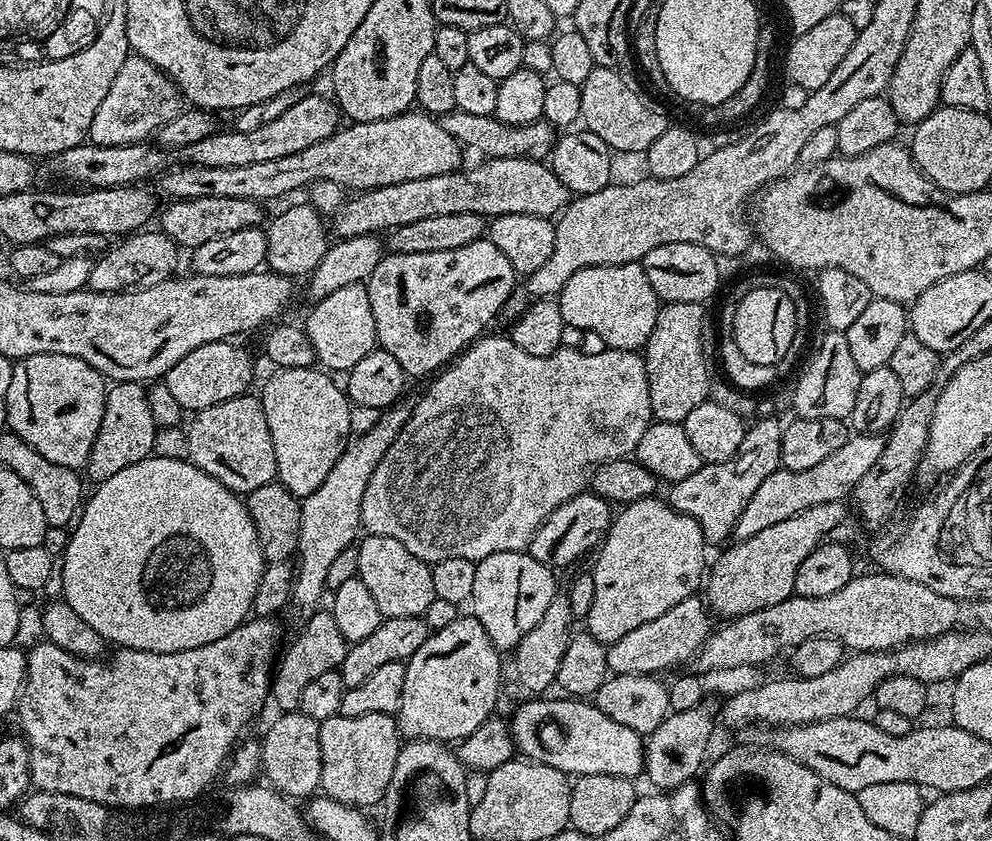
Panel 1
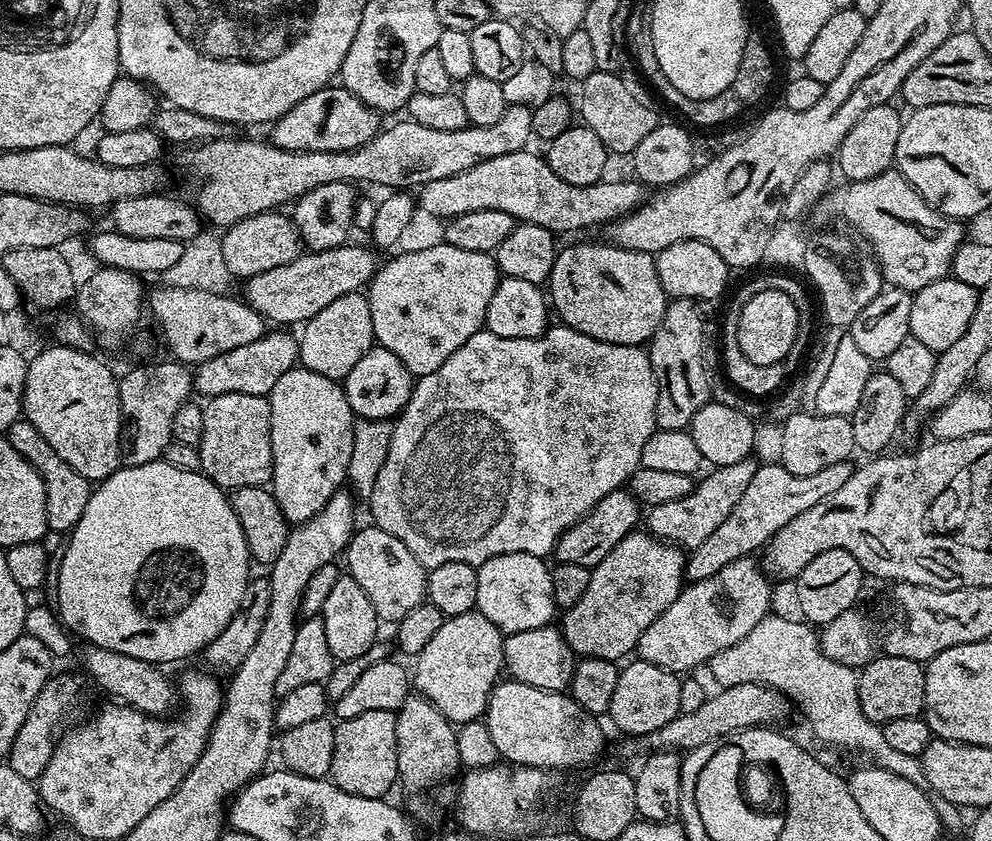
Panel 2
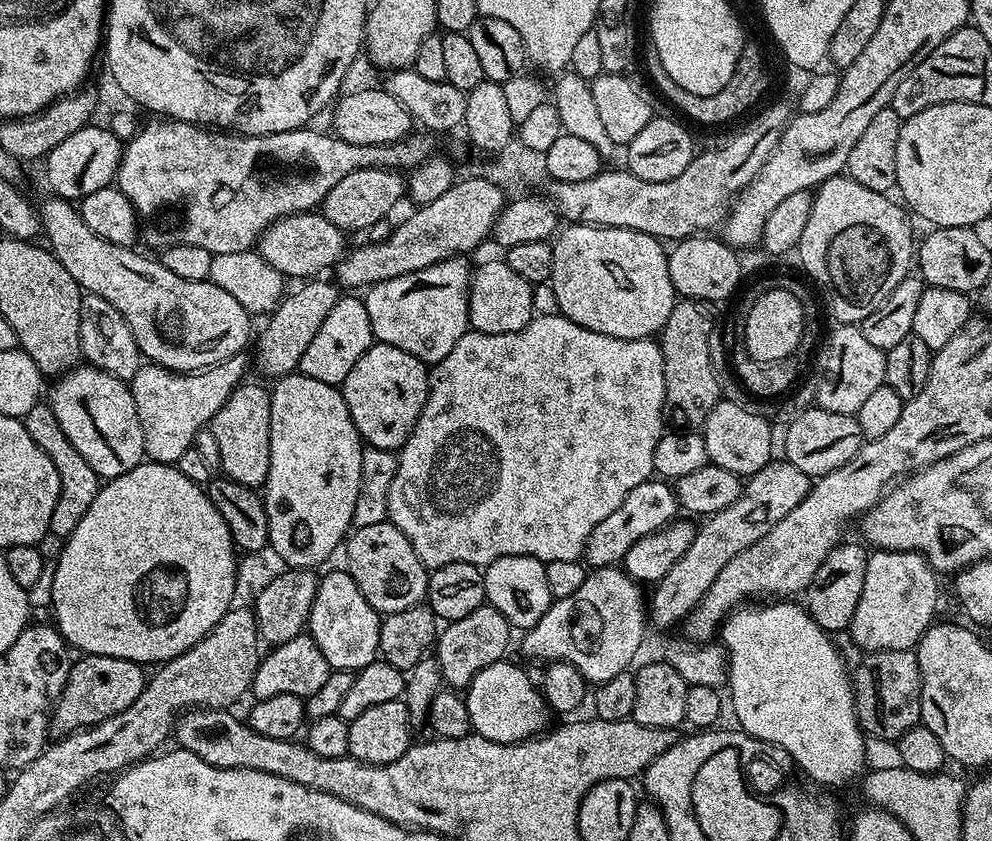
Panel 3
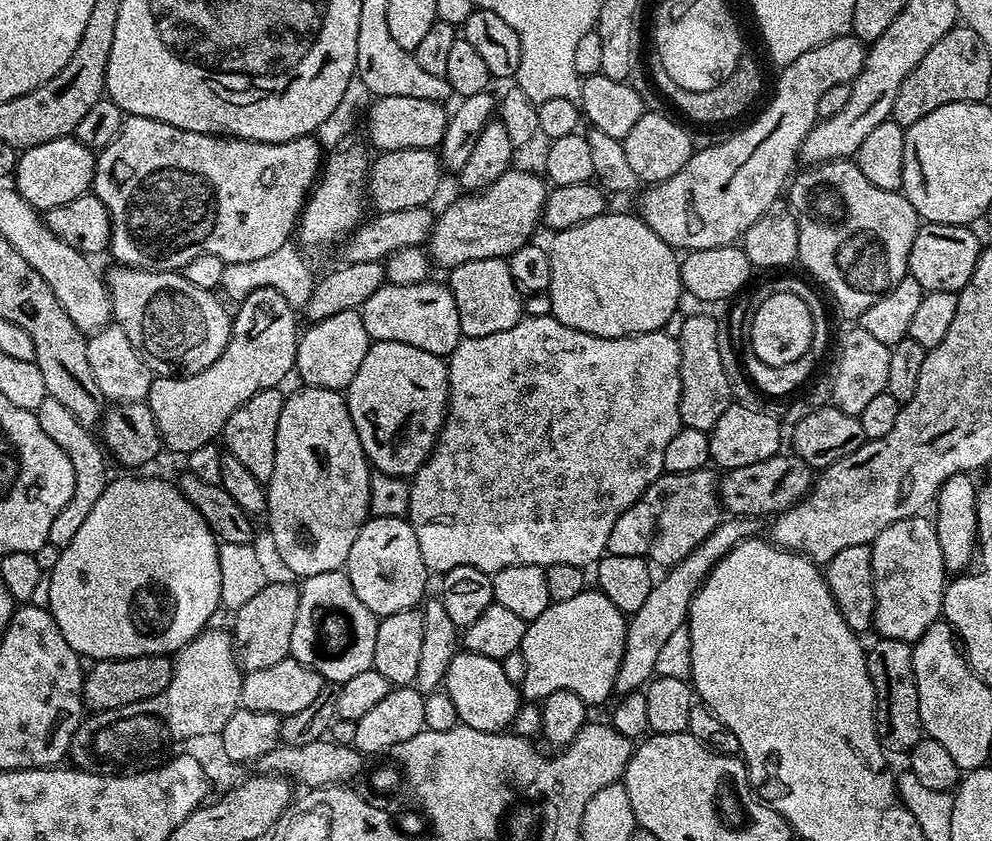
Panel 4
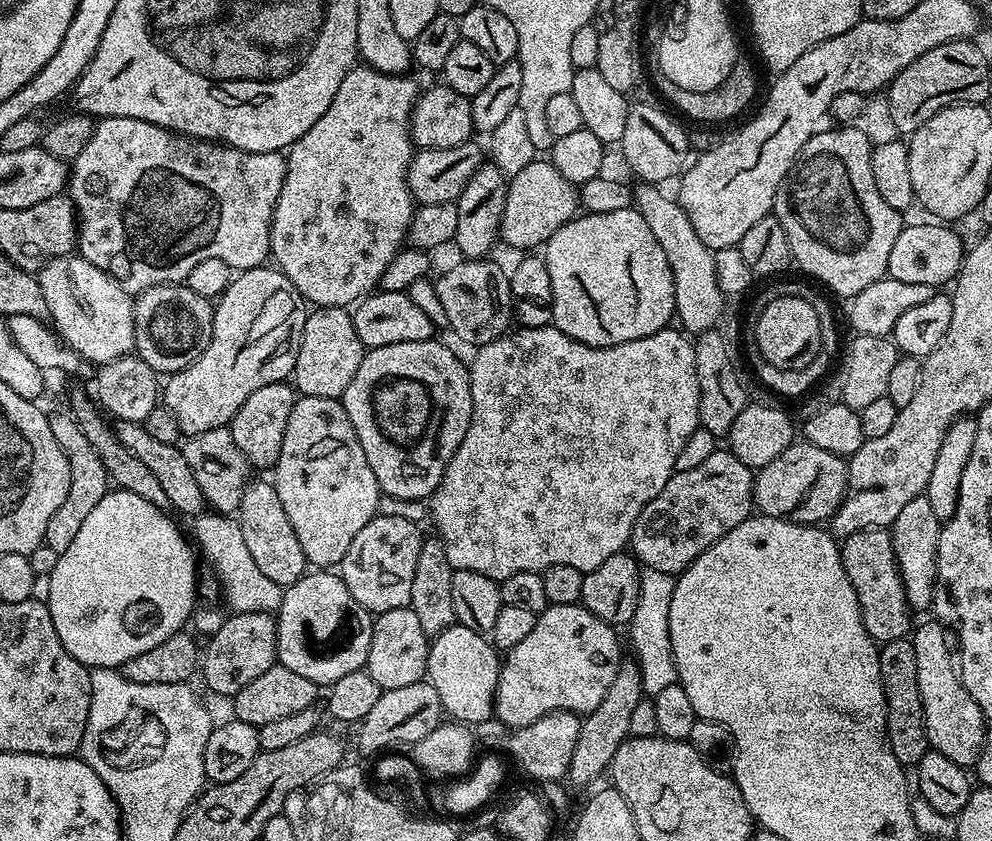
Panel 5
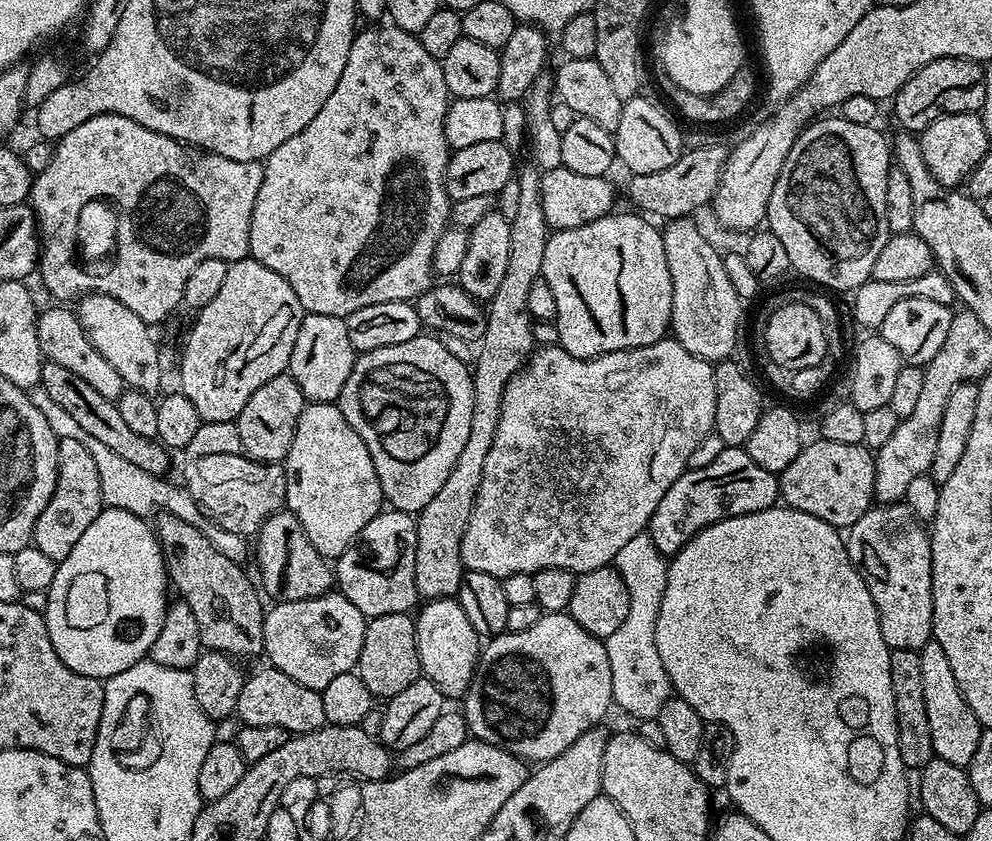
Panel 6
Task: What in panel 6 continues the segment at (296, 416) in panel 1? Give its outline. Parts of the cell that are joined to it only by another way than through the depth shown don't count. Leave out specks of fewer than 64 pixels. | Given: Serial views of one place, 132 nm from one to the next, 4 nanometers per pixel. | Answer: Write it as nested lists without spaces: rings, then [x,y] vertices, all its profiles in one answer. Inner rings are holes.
[[[305,403],[298,418],[298,426],[294,430],[294,442],[290,442],[290,450],[282,463],[288,479],[287,511],[294,513],[298,522],[302,522],[302,530],[306,530],[306,538],[310,538],[318,554],[339,558],[343,552],[349,551],[355,545],[352,543],[360,540],[360,531],[382,511],[385,499],[378,482],[378,474],[374,470],[374,462],[370,458],[370,450],[366,450],[366,442],[358,438],[354,426],[346,422],[339,403]]]

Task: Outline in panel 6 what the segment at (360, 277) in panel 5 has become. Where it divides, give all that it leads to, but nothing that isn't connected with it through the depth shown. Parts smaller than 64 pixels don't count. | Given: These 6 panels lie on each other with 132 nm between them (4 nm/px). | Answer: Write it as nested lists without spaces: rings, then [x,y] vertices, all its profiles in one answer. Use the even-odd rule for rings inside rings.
[[[368,26],[365,32],[364,29],[357,31],[356,37],[352,39],[350,55],[346,57],[346,66],[342,70],[342,78],[338,78],[338,86],[334,86],[334,94],[330,94],[330,98],[326,98],[325,104],[322,105],[322,110],[318,110],[318,114],[314,114],[314,119],[310,121],[310,126],[306,126],[298,134],[294,134],[294,138],[286,138],[286,142],[282,142],[282,146],[278,146],[278,150],[271,152],[267,160],[263,161],[262,186],[258,190],[258,198],[254,198],[254,214],[250,218],[250,246],[248,251],[251,259],[262,262],[262,266],[270,266],[270,270],[274,270],[274,274],[282,274],[282,278],[286,278],[286,282],[290,282],[294,294],[298,294],[298,302],[303,306],[305,313],[330,314],[331,316],[346,318],[350,314],[354,314],[354,310],[362,310],[362,306],[374,306],[378,302],[415,301],[417,296],[422,295],[426,289],[433,287],[432,255],[438,246],[440,235],[444,233],[444,229],[449,227],[450,224],[450,201],[448,191],[444,189],[444,175],[446,174],[446,166],[450,155],[444,123],[446,122],[450,97],[446,86],[446,78],[442,74],[442,66],[439,60],[433,58],[430,50],[426,50],[426,46],[422,46],[419,35],[395,26],[387,26],[388,28],[376,27],[380,26]]]

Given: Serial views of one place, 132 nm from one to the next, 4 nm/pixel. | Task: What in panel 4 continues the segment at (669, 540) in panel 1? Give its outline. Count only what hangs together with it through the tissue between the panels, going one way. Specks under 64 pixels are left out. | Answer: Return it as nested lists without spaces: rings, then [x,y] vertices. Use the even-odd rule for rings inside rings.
[[[585,590],[575,598],[569,598],[567,602],[549,604],[546,610],[542,610],[542,614],[538,614],[538,618],[530,621],[520,643],[518,656],[519,659],[524,659],[523,699],[543,702],[547,696],[554,694],[554,690],[570,690],[589,706],[602,703],[608,695],[613,695],[616,687],[627,629],[625,613],[620,612],[618,606],[614,606],[614,602],[610,602],[610,598],[606,598],[606,594],[598,590]]]

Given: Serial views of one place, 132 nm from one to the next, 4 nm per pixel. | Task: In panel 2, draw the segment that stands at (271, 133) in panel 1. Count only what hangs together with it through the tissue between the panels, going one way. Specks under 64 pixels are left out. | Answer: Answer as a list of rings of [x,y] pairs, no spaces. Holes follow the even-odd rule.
[[[329,86],[302,98],[271,125],[270,143],[291,152],[345,152],[369,144],[381,131],[381,117],[342,86]]]

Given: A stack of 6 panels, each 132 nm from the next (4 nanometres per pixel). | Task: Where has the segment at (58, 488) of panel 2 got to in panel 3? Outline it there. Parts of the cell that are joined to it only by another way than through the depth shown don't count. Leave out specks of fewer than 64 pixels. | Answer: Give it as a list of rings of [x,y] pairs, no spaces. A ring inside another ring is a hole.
[[[47,402],[36,404],[34,410],[27,412],[22,419],[30,438],[34,438],[34,442],[38,442],[46,454],[50,454],[50,462],[54,462],[60,475],[60,497],[54,514],[50,514],[48,530],[67,538],[78,522],[86,518],[86,510],[90,510],[102,487],[102,477],[94,470],[94,466],[90,466],[90,462],[86,462],[86,458],[82,458],[82,454],[78,454],[78,450],[74,450],[74,446],[70,446],[70,438],[66,438],[62,426],[58,426],[58,418],[54,418],[54,410]]]

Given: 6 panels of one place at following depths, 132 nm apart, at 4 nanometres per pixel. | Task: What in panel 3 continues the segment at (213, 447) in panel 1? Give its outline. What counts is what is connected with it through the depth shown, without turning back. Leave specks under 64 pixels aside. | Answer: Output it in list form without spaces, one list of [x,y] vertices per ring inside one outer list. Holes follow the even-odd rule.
[[[241,383],[233,390],[230,398],[214,414],[210,429],[218,442],[221,454],[219,471],[227,479],[244,484],[248,488],[259,489],[270,470],[270,398],[271,391],[260,384]]]

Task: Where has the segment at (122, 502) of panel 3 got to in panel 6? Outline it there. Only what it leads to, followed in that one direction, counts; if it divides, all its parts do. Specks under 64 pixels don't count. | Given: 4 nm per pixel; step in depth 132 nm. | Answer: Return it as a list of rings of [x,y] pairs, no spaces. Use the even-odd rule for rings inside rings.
[[[105,507],[98,514],[98,518],[94,518],[94,522],[90,522],[90,527],[86,530],[86,534],[82,534],[82,538],[78,538],[77,544],[74,545],[74,550],[70,550],[70,554],[66,554],[66,558],[57,563],[54,582],[46,593],[48,605],[43,605],[42,611],[50,634],[50,642],[58,654],[58,658],[62,658],[62,662],[66,666],[70,666],[70,670],[74,670],[78,674],[86,674],[90,678],[101,682],[110,679],[114,674],[122,674],[122,670],[134,666],[139,660],[145,659],[151,653],[154,646],[154,638],[158,638],[158,630],[162,630],[162,622],[166,618],[170,603],[170,581],[168,579],[168,571],[164,565],[164,556],[160,552],[160,541],[156,538],[153,525],[149,521],[147,524],[146,521],[147,519],[144,516],[130,514],[130,510]]]

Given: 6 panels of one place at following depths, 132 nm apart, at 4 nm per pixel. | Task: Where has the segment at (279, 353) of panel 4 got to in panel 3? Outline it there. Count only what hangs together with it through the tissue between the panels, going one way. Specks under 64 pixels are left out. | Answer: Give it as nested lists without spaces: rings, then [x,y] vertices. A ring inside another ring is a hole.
[[[244,354],[232,356],[221,364],[215,364],[198,372],[171,372],[170,369],[164,368],[160,364],[141,363],[138,371],[132,376],[130,387],[134,406],[138,410],[138,422],[142,422],[144,454],[149,461],[174,466],[178,462],[178,458],[182,458],[182,454],[186,454],[186,450],[193,447],[195,435],[211,425],[214,414],[218,414],[218,410],[222,410],[226,398],[230,398],[233,390],[240,387],[245,379],[244,371],[250,368],[249,357],[248,360],[246,357],[247,355]]]

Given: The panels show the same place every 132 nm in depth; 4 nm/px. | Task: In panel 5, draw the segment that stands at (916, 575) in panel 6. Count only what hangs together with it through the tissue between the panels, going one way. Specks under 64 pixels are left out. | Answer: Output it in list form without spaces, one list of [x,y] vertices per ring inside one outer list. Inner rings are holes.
[[[871,528],[843,537],[840,557],[842,566],[846,570],[846,578],[850,578],[850,586],[854,586],[854,594],[858,594],[862,622],[870,638],[880,646],[905,639],[913,631],[914,612],[908,607],[906,590],[900,577],[900,567],[894,554],[891,531]]]

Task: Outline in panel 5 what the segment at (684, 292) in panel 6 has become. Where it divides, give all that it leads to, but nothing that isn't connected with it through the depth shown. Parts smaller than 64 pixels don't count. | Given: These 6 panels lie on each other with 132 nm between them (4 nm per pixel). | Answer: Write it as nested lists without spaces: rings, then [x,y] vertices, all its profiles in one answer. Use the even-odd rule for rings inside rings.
[[[640,182],[634,188],[634,207],[646,218],[646,226],[650,226],[650,234],[658,238],[658,246],[662,246],[662,254],[666,254],[666,262],[670,262],[670,270],[674,278],[674,294],[676,295],[675,319],[680,319],[679,327],[688,334],[699,334],[713,331],[724,312],[726,297],[718,286],[718,274],[714,270],[713,249],[698,238],[697,231],[686,218],[686,210],[680,205],[675,195],[667,196],[663,187]]]

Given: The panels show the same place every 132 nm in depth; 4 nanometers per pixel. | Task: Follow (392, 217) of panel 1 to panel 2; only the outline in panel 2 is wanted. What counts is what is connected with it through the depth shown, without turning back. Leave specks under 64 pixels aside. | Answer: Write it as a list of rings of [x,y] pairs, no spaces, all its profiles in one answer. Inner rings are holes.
[[[532,150],[502,154],[498,158],[486,158],[454,178],[437,178],[418,189],[418,208],[428,216],[437,216],[447,222],[458,214],[470,214],[470,210],[506,210],[525,224],[537,224],[553,234],[580,232],[595,224],[607,226],[627,212],[635,212],[646,199],[646,192],[635,179],[611,180],[605,178],[590,186],[570,186],[562,182],[554,170],[550,170],[543,155],[535,156]]]

